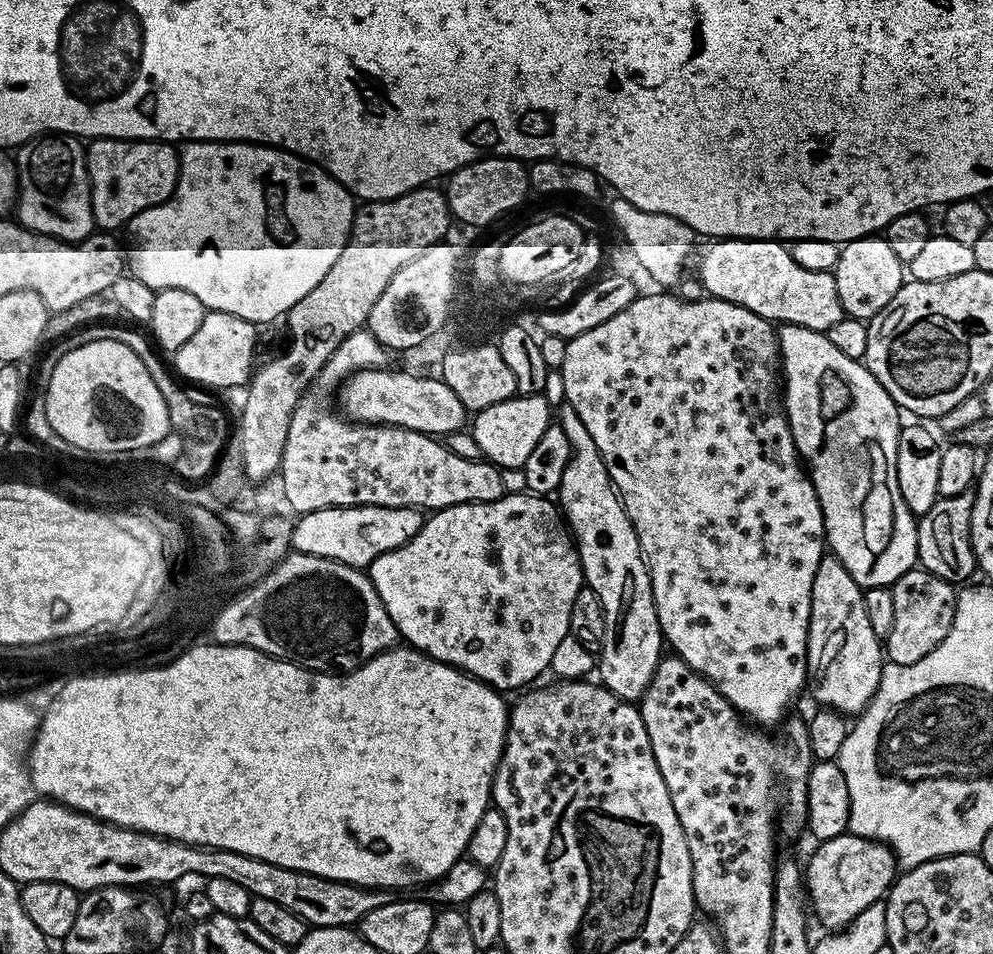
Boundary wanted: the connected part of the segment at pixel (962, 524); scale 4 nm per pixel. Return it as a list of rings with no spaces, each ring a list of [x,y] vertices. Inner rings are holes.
[[[971,491],[953,496],[940,496],[934,502],[934,506],[930,506],[928,513],[919,517],[916,526],[918,538],[916,555],[919,567],[925,568],[938,578],[947,580],[953,586],[971,581],[972,572],[977,571],[976,556],[972,552],[972,537],[968,535],[972,517],[972,498]]]

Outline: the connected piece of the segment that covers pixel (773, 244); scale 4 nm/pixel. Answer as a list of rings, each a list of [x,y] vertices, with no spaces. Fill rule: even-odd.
[[[716,238],[705,244],[698,283],[709,297],[734,302],[777,325],[793,324],[825,334],[834,322],[844,320],[835,275],[798,266],[781,241]]]

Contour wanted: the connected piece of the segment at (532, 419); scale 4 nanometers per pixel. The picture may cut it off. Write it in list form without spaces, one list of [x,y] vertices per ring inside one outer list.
[[[541,394],[537,396],[515,395],[511,400],[498,402],[494,406],[486,406],[486,410],[475,413],[470,420],[470,433],[474,442],[480,447],[481,457],[501,470],[523,469],[526,458],[530,458],[534,445],[538,443],[538,438],[546,434],[550,423],[548,411],[550,411],[549,402]]]

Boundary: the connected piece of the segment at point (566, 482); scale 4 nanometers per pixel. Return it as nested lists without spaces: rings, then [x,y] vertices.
[[[564,410],[564,413],[558,416],[558,423],[566,430],[566,438],[570,438],[572,447],[572,457],[566,466],[566,474],[562,474],[562,482],[558,489],[558,504],[574,537],[576,551],[580,554],[580,569],[584,571],[587,587],[598,594],[602,610],[606,614],[606,634],[598,653],[598,680],[615,696],[636,702],[650,686],[650,678],[654,678],[654,670],[662,659],[660,623],[656,617],[656,603],[652,597],[652,580],[648,577],[648,565],[643,552],[640,551],[632,520],[626,514],[624,503],[620,501],[616,489],[612,486],[606,462],[598,446],[594,446],[594,438],[590,438],[590,430],[582,426],[582,418],[578,418],[571,410]]]

